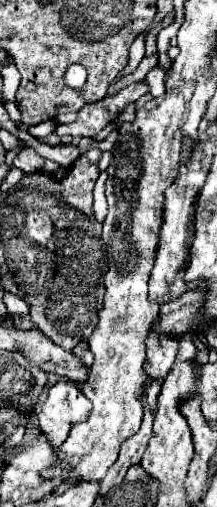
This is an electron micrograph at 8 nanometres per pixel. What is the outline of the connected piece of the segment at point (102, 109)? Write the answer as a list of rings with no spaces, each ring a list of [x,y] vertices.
[[[144,81],[132,83],[126,89],[118,91],[114,97],[104,97],[102,101],[96,103],[88,103],[78,111],[78,119],[74,123],[68,125],[58,125],[56,133],[60,137],[70,135],[74,139],[82,139],[82,137],[94,137],[96,133],[100,133],[114,115],[118,115],[128,103],[134,103],[136,99],[140,99],[142,95],[148,93],[148,85]]]

